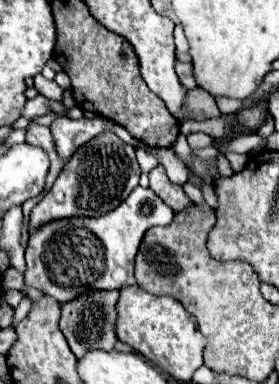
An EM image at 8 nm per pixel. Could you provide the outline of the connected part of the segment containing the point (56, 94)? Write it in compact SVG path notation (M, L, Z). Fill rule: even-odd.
M38 74L38 76L34 76L34 88L42 94L42 96L46 96L46 98L50 98L50 100L62 100L62 88L52 80L46 80L42 74Z

